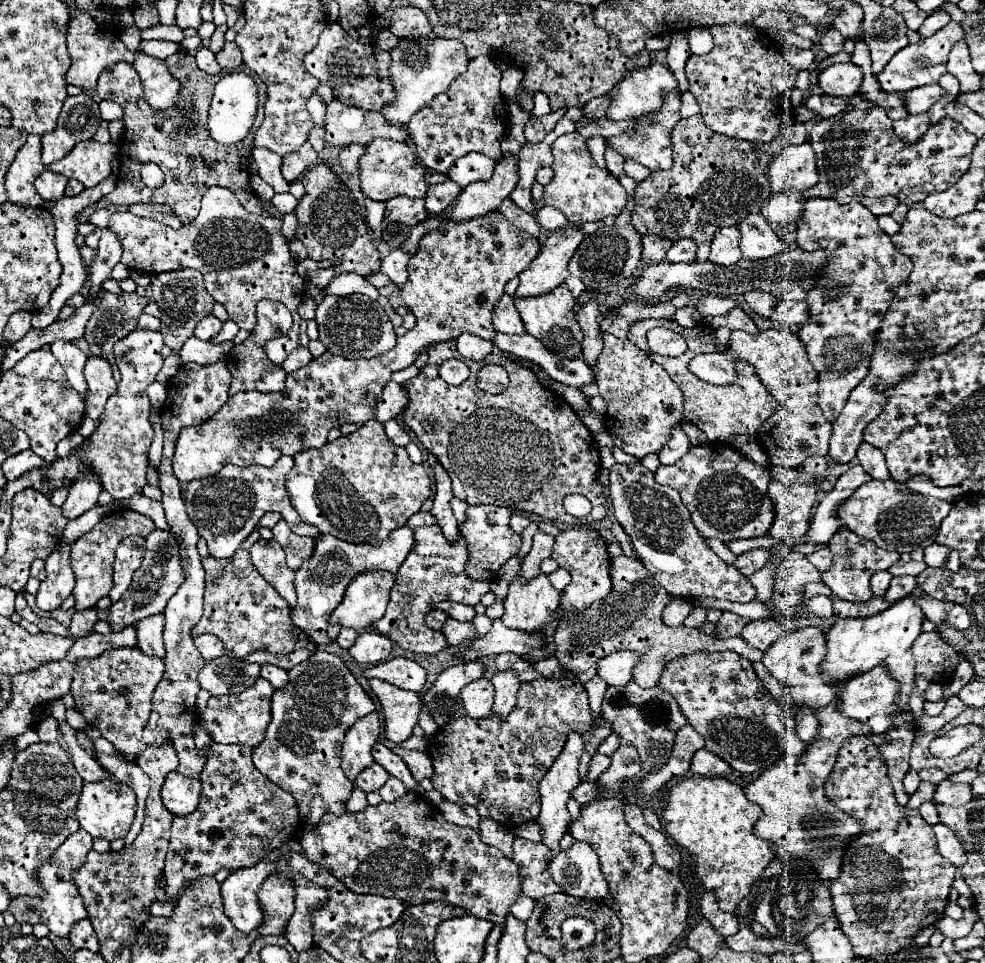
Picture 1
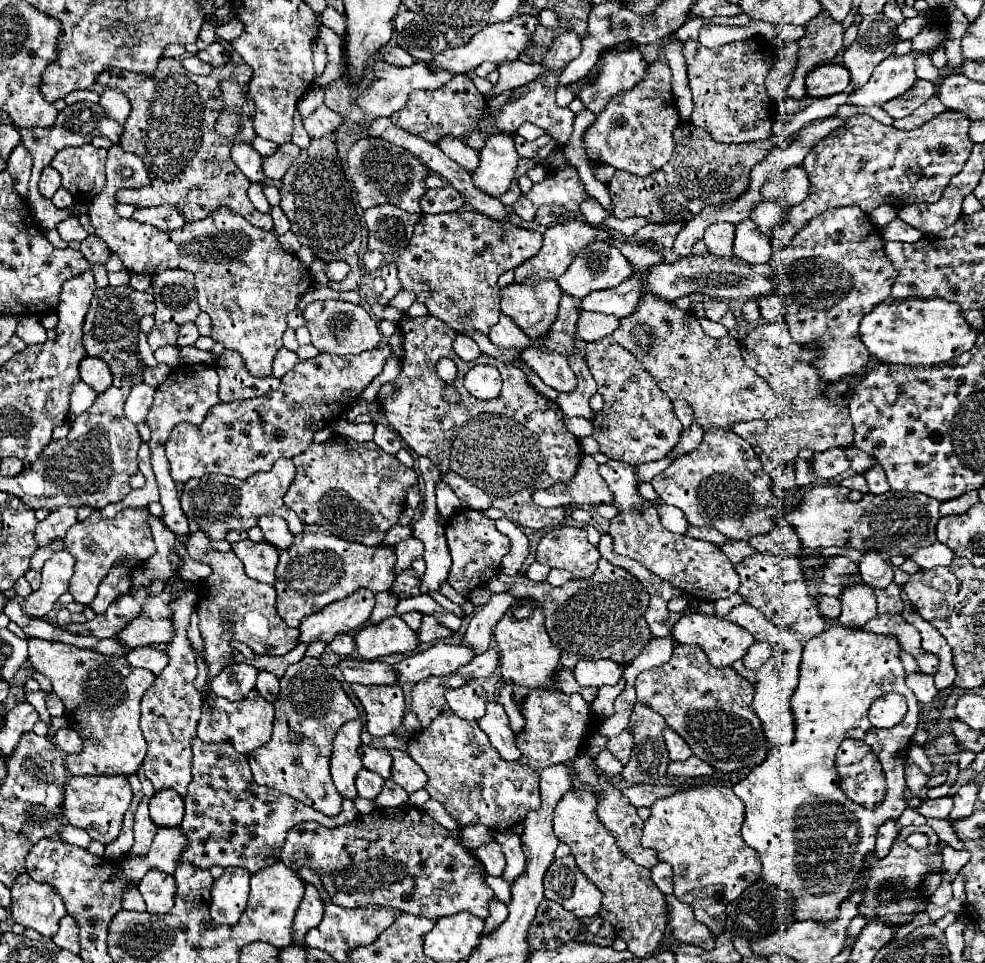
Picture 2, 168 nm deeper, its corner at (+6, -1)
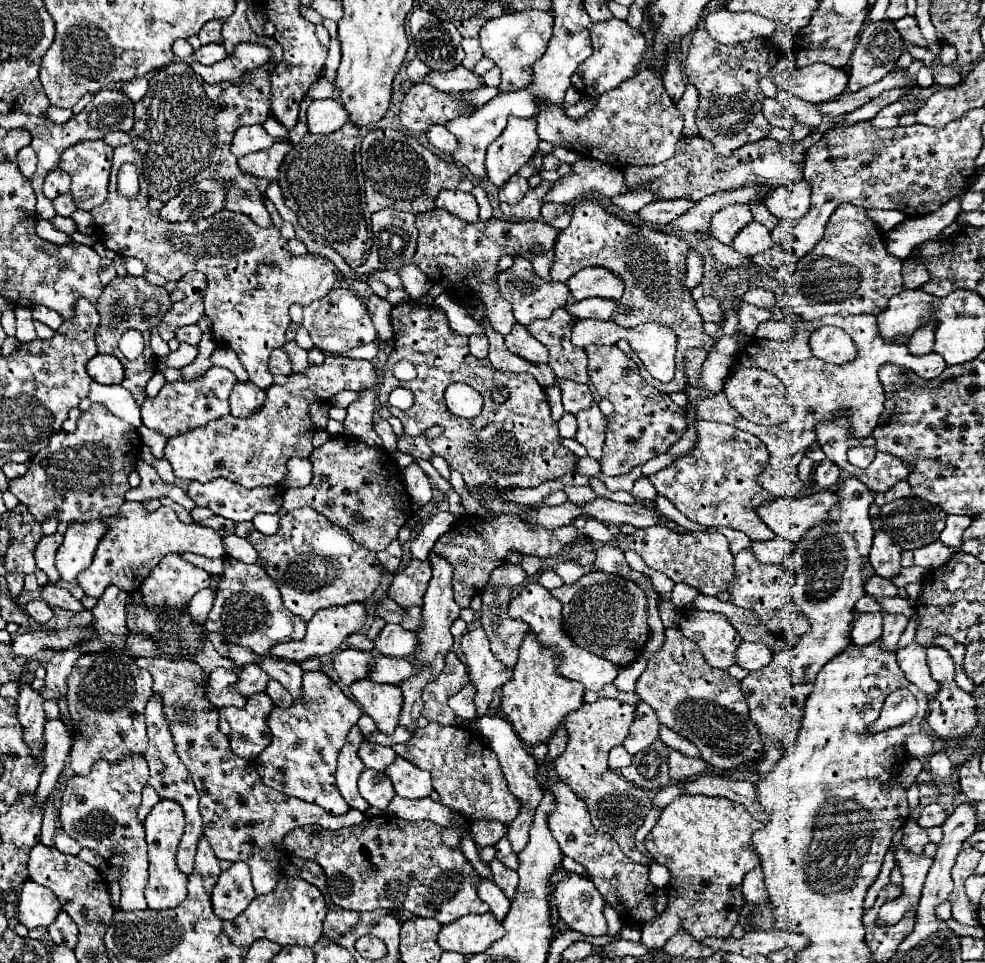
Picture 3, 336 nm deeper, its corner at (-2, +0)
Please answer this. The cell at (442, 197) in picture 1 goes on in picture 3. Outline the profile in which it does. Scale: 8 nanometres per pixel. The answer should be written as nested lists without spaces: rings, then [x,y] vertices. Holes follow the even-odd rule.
[[[444,191],[436,199],[436,207],[446,209],[448,213],[456,215],[458,219],[462,219],[466,223],[476,223],[478,221],[478,203],[472,197],[472,193]]]

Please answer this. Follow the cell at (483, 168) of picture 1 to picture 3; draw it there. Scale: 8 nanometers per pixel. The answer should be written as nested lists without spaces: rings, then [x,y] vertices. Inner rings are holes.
[[[432,125],[426,131],[426,137],[436,149],[440,149],[444,153],[454,153],[456,151],[456,139],[452,137],[452,133],[448,133],[448,129],[444,129],[444,125]]]

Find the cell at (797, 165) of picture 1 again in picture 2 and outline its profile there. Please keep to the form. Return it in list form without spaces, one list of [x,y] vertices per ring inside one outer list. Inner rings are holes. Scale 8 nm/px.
[[[790,166],[778,180],[766,180],[762,186],[764,200],[786,200],[790,206],[804,202],[810,194],[810,178],[804,166]]]

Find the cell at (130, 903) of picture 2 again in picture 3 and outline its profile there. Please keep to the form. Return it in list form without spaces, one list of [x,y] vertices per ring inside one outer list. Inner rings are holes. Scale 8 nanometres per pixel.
[[[130,753],[116,763],[96,761],[86,775],[74,775],[66,781],[60,799],[60,829],[76,839],[82,847],[96,851],[110,865],[120,867],[120,909],[146,909],[144,885],[148,881],[148,857],[144,845],[144,827],[136,811],[140,805],[140,791],[148,781],[148,765],[142,755]]]

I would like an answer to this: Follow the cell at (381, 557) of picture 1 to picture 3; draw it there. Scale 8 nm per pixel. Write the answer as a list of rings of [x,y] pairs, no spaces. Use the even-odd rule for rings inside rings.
[[[304,507],[304,509],[286,513],[280,519],[280,527],[274,535],[264,535],[252,527],[246,539],[256,547],[260,567],[268,573],[268,577],[276,581],[284,607],[292,611],[294,615],[302,617],[304,621],[308,621],[318,609],[340,607],[340,605],[360,603],[370,599],[382,581],[382,563],[376,559],[376,553],[360,547],[346,529],[334,525],[332,521],[328,521],[324,515],[316,513],[314,509]]]

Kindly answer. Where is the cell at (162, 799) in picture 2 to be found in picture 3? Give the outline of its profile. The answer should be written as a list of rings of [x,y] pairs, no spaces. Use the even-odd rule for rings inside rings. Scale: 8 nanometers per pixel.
[[[160,801],[152,807],[148,817],[144,819],[144,831],[146,831],[146,845],[148,845],[148,885],[146,885],[146,901],[150,909],[172,909],[180,905],[186,897],[186,881],[188,877],[178,869],[176,865],[176,849],[180,843],[180,837],[184,833],[184,811],[180,811],[180,805],[176,801]]]

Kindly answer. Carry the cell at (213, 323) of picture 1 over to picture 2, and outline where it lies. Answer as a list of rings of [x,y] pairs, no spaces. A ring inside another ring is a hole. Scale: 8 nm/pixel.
[[[188,322],[180,328],[180,334],[178,334],[178,346],[188,346],[188,344],[194,344],[198,340],[200,332],[198,332],[198,326],[194,322]]]

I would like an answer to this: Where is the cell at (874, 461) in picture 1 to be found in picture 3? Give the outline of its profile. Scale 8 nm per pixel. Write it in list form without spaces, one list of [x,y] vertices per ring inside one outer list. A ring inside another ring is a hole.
[[[900,481],[900,485],[894,485],[888,493],[884,493],[886,503],[892,503],[896,499],[906,499],[906,497],[912,497],[912,491],[910,491],[908,481]]]

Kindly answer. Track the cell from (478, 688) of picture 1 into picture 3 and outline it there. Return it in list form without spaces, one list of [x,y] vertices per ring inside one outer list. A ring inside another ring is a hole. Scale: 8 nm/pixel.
[[[468,683],[448,701],[448,705],[456,717],[460,717],[460,719],[474,719],[476,717],[476,707],[472,705],[472,695],[474,695],[474,685]]]

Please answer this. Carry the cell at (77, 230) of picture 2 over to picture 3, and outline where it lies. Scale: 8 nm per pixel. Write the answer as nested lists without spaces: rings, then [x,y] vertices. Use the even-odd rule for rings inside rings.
[[[56,215],[56,217],[52,217],[52,221],[50,221],[50,223],[54,225],[54,229],[64,231],[64,233],[68,233],[68,235],[76,231],[74,221],[72,221],[72,219],[68,219],[68,217],[60,217],[60,215]]]

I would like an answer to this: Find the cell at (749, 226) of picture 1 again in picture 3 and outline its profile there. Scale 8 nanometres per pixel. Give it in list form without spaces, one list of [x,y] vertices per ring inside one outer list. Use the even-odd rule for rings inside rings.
[[[756,221],[748,223],[748,227],[744,227],[732,241],[732,249],[746,257],[754,257],[756,253],[762,253],[770,247],[772,247],[770,231],[764,229],[764,225],[756,223]]]

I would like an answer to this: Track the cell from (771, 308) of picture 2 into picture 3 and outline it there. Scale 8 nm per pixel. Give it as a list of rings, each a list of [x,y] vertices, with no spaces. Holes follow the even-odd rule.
[[[750,287],[744,297],[742,297],[744,303],[750,303],[750,305],[756,305],[756,307],[762,307],[762,309],[772,309],[776,305],[776,297],[772,291],[766,291],[762,287]]]

